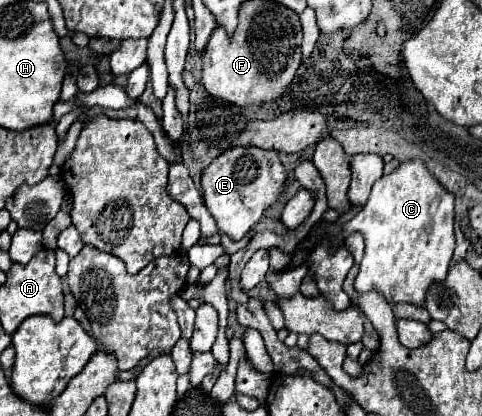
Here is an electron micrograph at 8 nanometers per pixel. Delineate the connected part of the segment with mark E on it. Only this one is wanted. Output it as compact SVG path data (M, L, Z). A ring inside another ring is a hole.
M247 145L233 147L215 157L201 173L201 195L217 223L219 233L229 235L233 241L241 241L251 225L261 219L263 211L277 201L285 177L285 167L275 151Z

